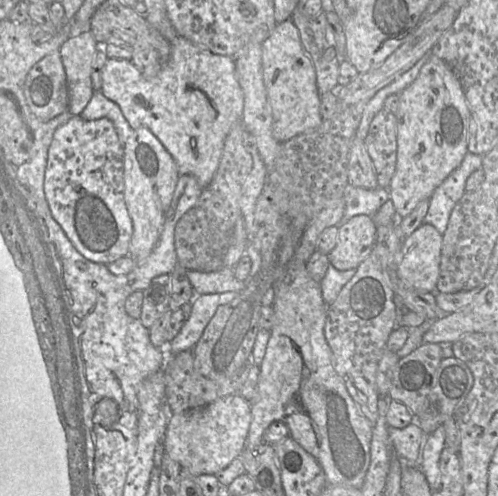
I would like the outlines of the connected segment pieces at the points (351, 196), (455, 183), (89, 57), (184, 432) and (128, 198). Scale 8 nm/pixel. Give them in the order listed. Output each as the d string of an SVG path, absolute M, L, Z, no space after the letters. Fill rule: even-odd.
M349 185L345 192L344 214L337 227L356 215L364 214L373 217L387 200L391 200L388 188L378 187L374 190L367 190Z
M468 152L461 164L435 189L429 198L424 223L434 226L442 235L447 229L451 212L466 193L468 177L482 168L482 156Z
M83 31L70 36L59 48L68 86L67 112L74 116L82 113L92 97L92 63L101 46L91 31Z
M229 395L204 407L173 414L164 437L166 453L187 473L215 475L239 458L251 423L251 404L241 395Z
M146 127L134 130L123 150L124 201L133 224L128 255L138 263L150 255L160 238L180 175L172 156Z

